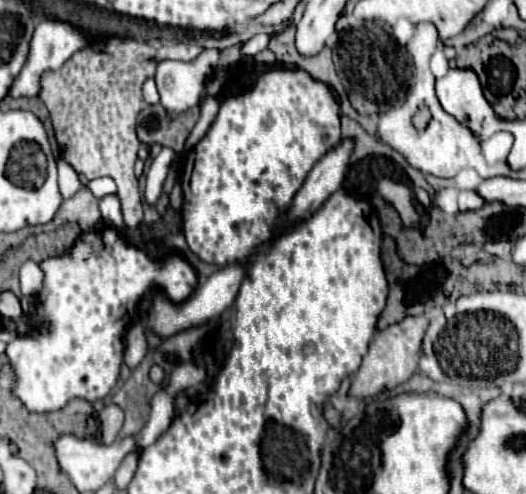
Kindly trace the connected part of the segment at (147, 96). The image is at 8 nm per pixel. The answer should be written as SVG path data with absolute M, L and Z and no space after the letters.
M147 79L143 85L143 101L145 103L159 103L159 93L157 93L157 85L153 79Z

